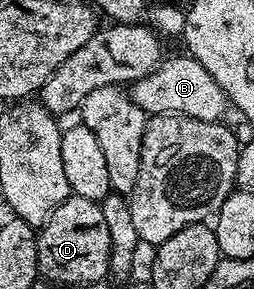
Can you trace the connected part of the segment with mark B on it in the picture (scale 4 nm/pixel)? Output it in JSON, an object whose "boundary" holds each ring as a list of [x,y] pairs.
{"boundary":[[[182,55],[164,60],[151,75],[132,82],[131,96],[133,101],[146,115],[178,113],[184,117],[194,117],[204,121],[221,121],[227,110],[227,98],[224,91],[207,75],[203,63],[193,57]]]}

